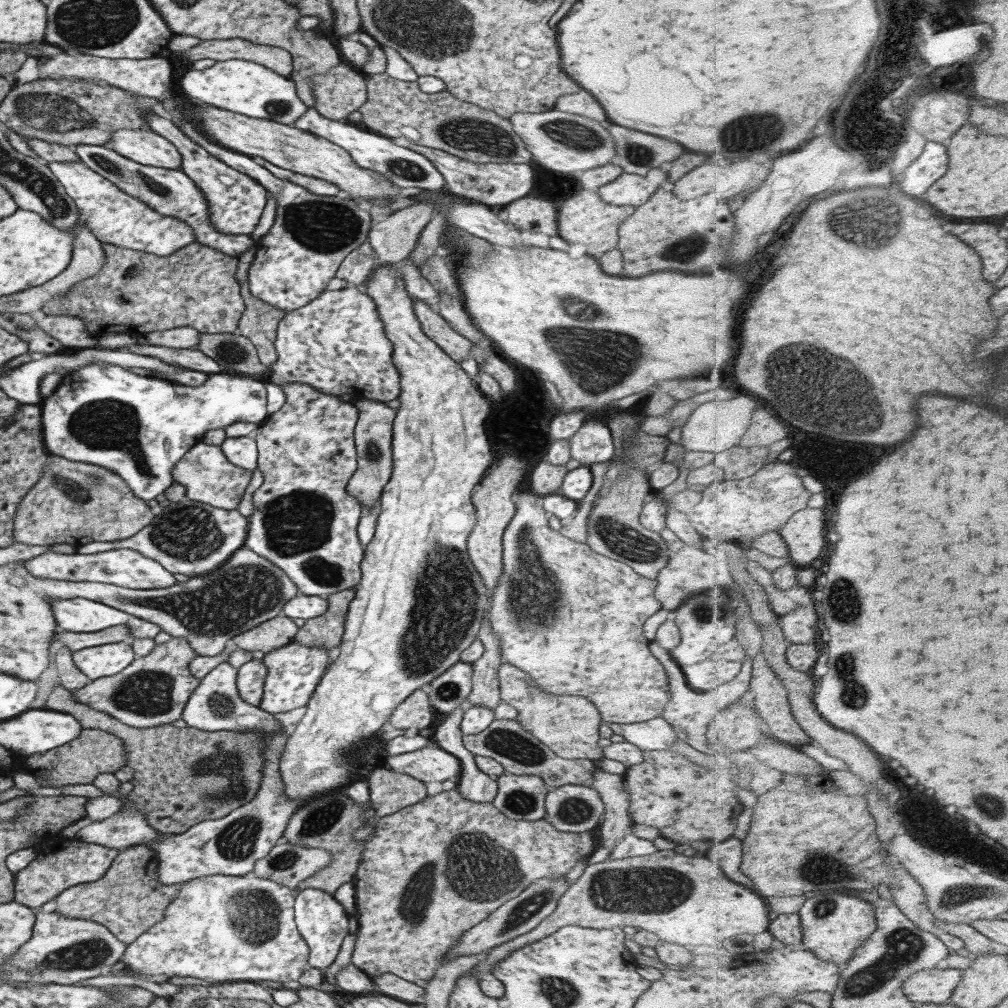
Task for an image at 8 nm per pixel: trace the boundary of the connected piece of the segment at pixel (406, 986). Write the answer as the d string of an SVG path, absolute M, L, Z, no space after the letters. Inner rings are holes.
M387 972L375 976L373 983L379 988L379 994L386 995L409 1004L416 1004L424 999L425 989L416 983L404 980L394 973Z

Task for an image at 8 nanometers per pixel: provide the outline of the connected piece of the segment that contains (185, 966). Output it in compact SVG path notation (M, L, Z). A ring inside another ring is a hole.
M214 874L182 882L177 897L166 909L165 919L152 926L144 934L141 934L132 944L128 944L120 961L126 964L124 969L128 969L131 976L142 976L142 978L147 978L147 980L160 981L174 978L174 976L192 976L192 978L202 978L202 980L212 983L235 984L239 981L259 981L265 985L272 986L272 983L278 984L289 980L298 980L306 972L306 969L310 967L308 959L309 948L307 942L299 933L295 921L295 898L291 888L265 878L254 877L247 879L239 876Z

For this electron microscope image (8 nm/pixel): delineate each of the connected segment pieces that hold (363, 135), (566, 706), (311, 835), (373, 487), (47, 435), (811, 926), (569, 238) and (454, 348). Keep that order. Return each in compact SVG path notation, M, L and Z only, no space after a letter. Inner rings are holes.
M314 107L308 108L304 117L300 117L294 127L305 130L310 134L315 134L324 138L342 150L346 150L357 162L359 167L370 169L383 174L389 181L392 181L399 188L422 188L429 192L445 191L447 182L443 174L428 160L428 158L418 154L408 148L401 148L394 144L393 139L384 137L376 132L365 131L355 127L350 122L334 121L320 115Z
M502 663L498 669L501 700L517 710L515 718L528 732L562 758L588 759L593 762L604 758L598 745L602 717L596 705L582 696L554 696L536 686L533 678L513 664Z
M346 786L314 795L294 811L286 825L282 840L304 848L323 848L331 854L331 861L302 881L300 889L325 890L333 896L342 884L352 882L363 853L363 846L355 841L354 833L356 828L361 828L363 824L365 824L363 810L348 796Z
M353 397L353 405L359 410L358 422L356 423L353 437L357 450L357 469L350 477L346 490L354 498L361 502L363 510L373 508L379 503L384 487L388 484L393 467L393 420L396 410L388 407L386 403L366 398Z
M98 362L64 375L54 393L44 398L40 405L43 441L48 453L107 468L121 476L131 491L145 501L163 497L165 490L174 483L172 467L208 430L226 430L235 422L259 425L269 414L265 383L246 375L220 372L209 375L198 387L180 386L132 374L115 364Z
M815 893L799 912L803 919L805 940L803 946L815 952L822 960L829 960L845 967L855 958L857 951L879 929L875 904L860 897L841 893Z
M584 192L570 196L557 212L558 234L569 244L585 244L587 254L604 254L618 244L618 226L628 216L634 214L632 206L612 206L606 204L596 192Z
M413 298L413 307L424 334L436 342L449 358L457 363L468 358L473 346L471 341L458 334L442 315L424 301Z

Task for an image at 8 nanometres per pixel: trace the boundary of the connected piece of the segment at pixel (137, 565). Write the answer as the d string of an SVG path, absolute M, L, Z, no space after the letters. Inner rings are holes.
M130 549L107 550L98 554L58 554L50 550L36 558L24 560L24 567L36 578L72 581L72 583L105 583L132 590L162 590L177 584L174 576L156 560Z

